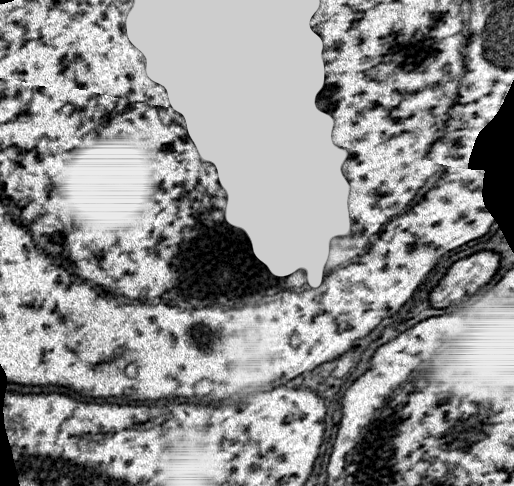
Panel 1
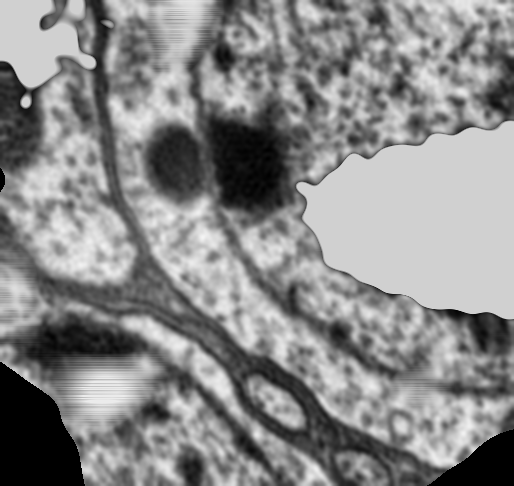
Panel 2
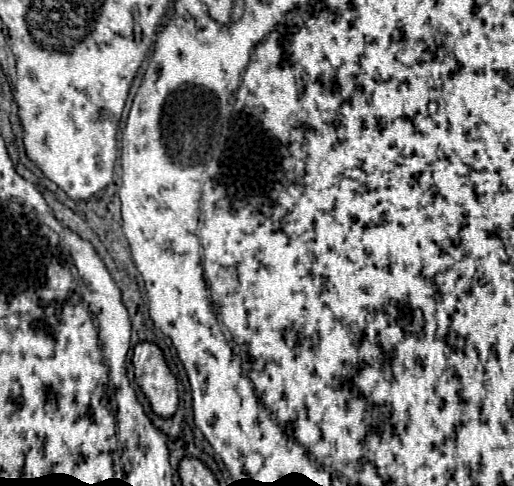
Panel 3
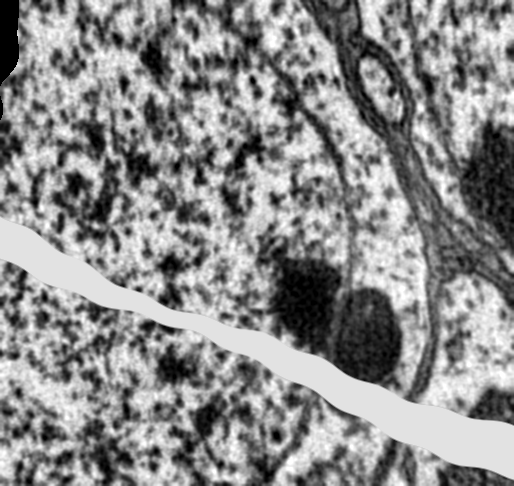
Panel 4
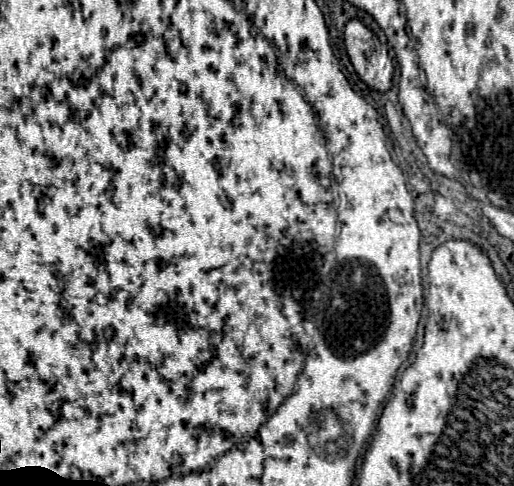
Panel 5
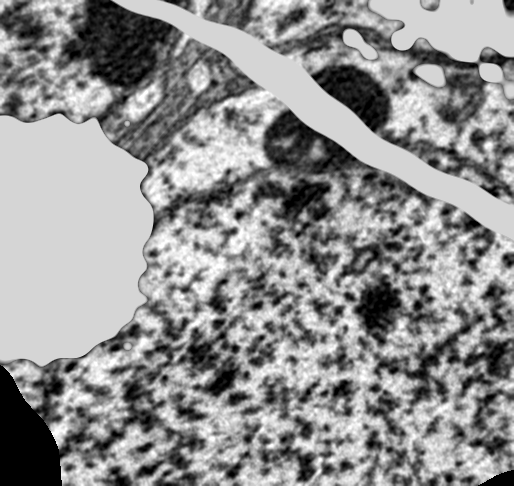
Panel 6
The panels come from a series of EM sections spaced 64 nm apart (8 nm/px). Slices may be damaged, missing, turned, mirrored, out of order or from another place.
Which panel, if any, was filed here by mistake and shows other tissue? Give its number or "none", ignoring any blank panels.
none

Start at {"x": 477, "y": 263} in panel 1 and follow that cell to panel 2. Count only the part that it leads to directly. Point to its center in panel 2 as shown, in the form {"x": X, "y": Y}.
{"x": 277, "y": 403}

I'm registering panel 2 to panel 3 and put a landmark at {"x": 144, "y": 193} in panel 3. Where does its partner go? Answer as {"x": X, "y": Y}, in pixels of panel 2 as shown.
{"x": 169, "y": 245}

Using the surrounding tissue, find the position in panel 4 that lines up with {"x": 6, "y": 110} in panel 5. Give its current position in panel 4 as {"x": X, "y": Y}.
{"x": 24, "y": 128}

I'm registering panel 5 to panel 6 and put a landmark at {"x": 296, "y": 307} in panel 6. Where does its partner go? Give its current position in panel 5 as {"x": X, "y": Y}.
{"x": 194, "y": 233}

